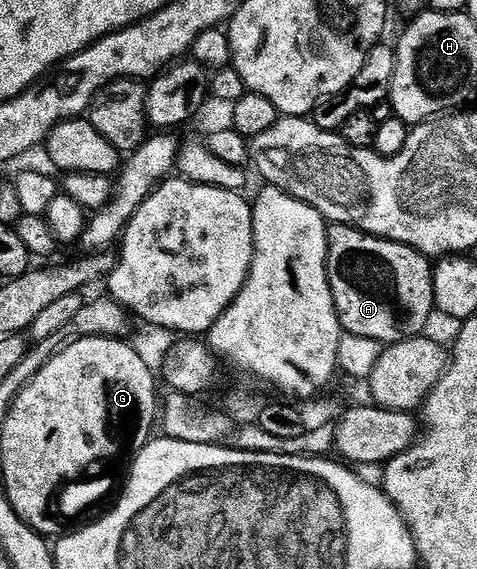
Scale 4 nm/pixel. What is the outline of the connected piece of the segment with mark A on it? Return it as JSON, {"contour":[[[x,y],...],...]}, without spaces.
{"contour":[[[344,223],[333,224],[328,231],[326,272],[330,278],[334,308],[338,310],[338,320],[342,322],[343,332],[347,335],[372,337],[383,345],[417,339],[429,325],[430,314],[435,314],[431,260],[422,252],[406,247],[403,243],[393,243],[390,239],[367,235],[357,227],[347,227]]]}

